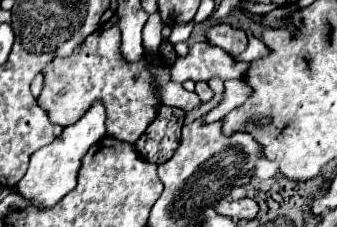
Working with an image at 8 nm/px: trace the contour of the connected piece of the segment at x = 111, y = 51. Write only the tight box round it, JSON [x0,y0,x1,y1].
[37,27,161,143]

